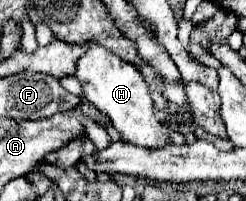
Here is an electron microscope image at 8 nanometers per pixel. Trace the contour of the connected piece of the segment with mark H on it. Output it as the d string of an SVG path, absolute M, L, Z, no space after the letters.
M94 43L92 49L78 59L76 77L82 81L84 97L108 115L112 127L122 135L122 143L144 149L162 149L172 145L172 129L154 115L154 101L150 97L148 83L136 65L122 61L112 51Z

